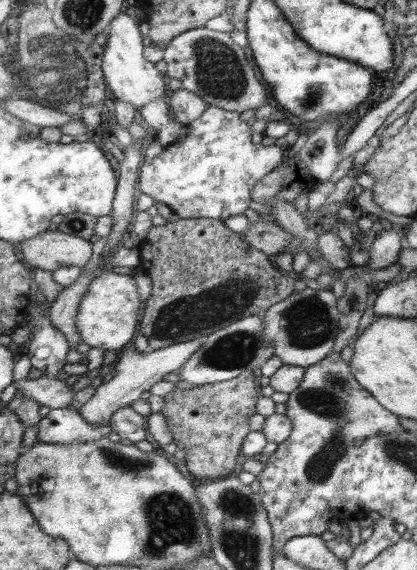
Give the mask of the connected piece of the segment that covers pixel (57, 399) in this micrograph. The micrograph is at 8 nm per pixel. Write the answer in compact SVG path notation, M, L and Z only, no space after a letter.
M46 375L31 380L28 377L16 380L17 392L24 392L28 398L33 398L40 407L47 406L50 409L68 409L73 404L76 393L72 386L55 377Z

